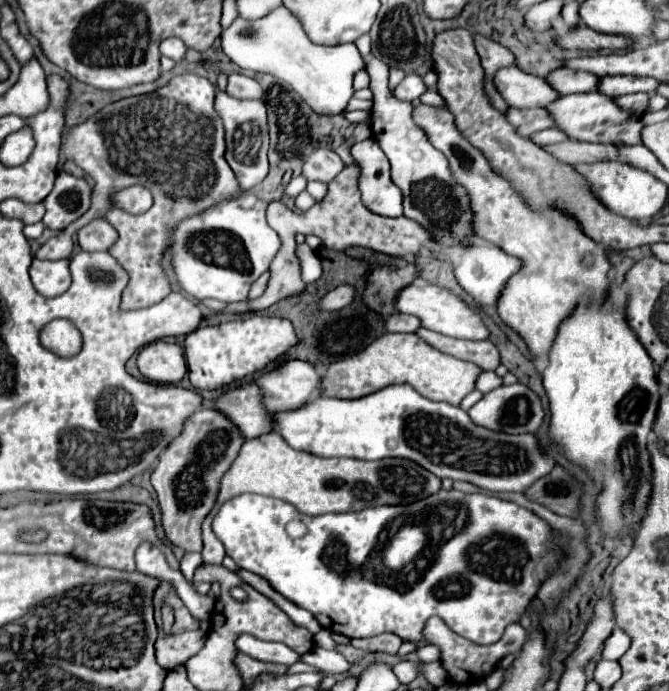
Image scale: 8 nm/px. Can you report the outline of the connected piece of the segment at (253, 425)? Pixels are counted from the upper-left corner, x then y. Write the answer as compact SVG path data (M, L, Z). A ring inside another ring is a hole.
M256 385L228 389L210 401L208 407L218 409L228 421L234 421L244 437L258 437L270 431L270 411L260 403Z

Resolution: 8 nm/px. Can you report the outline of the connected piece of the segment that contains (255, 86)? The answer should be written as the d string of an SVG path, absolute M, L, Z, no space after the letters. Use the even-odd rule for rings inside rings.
M232 73L228 77L226 93L230 97L236 97L236 99L262 99L264 89L256 79L240 75L240 73Z

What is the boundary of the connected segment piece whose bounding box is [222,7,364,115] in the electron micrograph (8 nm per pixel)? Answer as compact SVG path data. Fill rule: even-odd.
M278 7L264 19L256 23L242 21L240 17L222 33L222 51L242 69L254 69L260 73L270 73L286 83L310 105L310 77L314 99L312 109L320 115L336 115L342 113L348 99L352 97L352 79L364 67L364 59L360 57L354 43L346 45L316 45L308 39L302 29L302 23L286 9Z

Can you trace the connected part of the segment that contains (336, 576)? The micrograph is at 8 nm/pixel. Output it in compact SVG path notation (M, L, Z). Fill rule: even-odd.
M444 491L444 497L426 497L426 499L420 499L418 503L412 503L412 505L380 505L380 507L368 507L362 511L326 513L326 515L318 515L318 517L306 517L294 505L290 505L282 499L272 499L272 497L264 497L264 495L238 495L238 497L232 497L222 503L222 507L218 509L218 513L212 519L212 531L226 547L226 555L230 555L238 567L264 577L286 599L290 599L298 607L310 611L324 629L328 629L332 633L346 635L350 639L352 637L374 637L374 635L390 631L390 633L400 635L402 639L414 641L416 647L424 645L422 643L422 625L432 615L440 617L454 633L466 637L472 643L490 645L490 643L498 641L502 637L504 629L510 623L518 621L520 613L524 613L530 599L536 595L540 583L544 581L546 569L556 563L556 557L550 553L550 527L546 525L546 521L542 521L538 515L534 515L532 511L528 511L516 503L502 501L502 499L490 497L490 495L486 495L486 499L484 499L482 495L468 495L468 493L460 493L460 491L458 491L458 505L454 505L454 491ZM294 519L302 519L306 523L310 521L308 533L300 539L292 539L286 533L286 523L294 521Z

